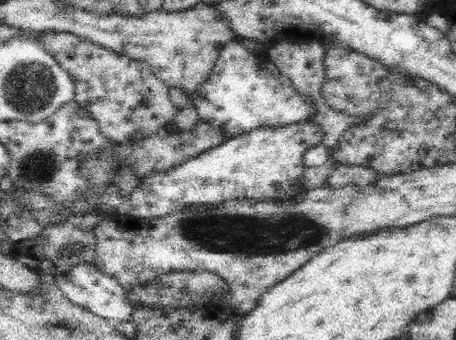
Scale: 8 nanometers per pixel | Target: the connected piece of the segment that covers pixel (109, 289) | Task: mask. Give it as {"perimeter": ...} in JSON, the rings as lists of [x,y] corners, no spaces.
{"perimeter":[[[78,266],[68,273],[55,276],[54,284],[71,303],[89,309],[91,313],[116,324],[130,321],[132,305],[125,299],[124,289],[113,276],[107,275],[95,266]]]}

